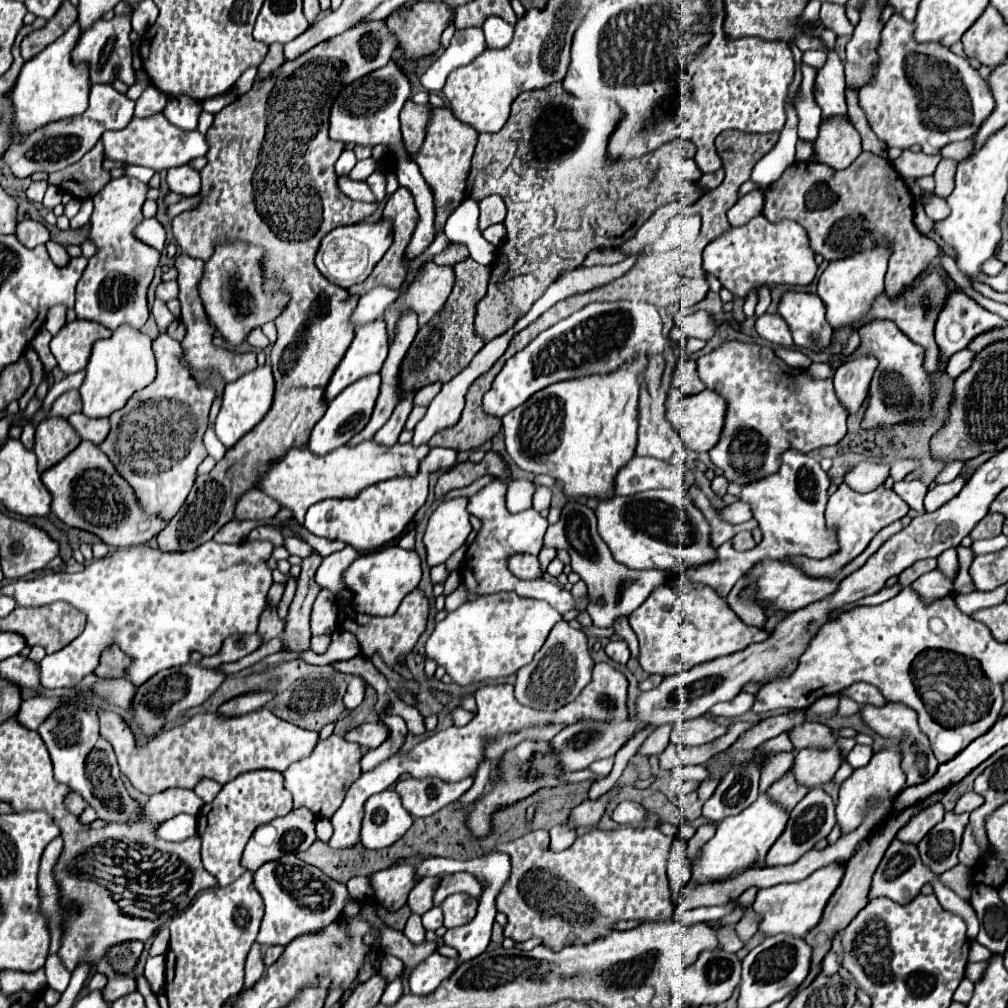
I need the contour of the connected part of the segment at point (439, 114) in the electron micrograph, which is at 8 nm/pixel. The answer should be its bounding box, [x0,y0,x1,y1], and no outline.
[413,108,479,234]

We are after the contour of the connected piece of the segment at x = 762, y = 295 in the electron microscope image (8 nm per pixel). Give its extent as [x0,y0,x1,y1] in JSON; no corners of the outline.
[755,284,771,316]

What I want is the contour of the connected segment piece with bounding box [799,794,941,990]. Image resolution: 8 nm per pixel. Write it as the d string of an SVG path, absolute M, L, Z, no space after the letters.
M935 794L935 796L923 800L923 802L917 804L917 806L905 808L905 810L899 812L897 816L889 818L889 820L885 822L885 826L883 826L875 836L871 836L871 838L867 838L867 840L863 840L863 842L859 844L859 848L855 850L855 854L851 856L851 860L849 860L847 866L845 866L845 874L843 874L843 880L841 880L839 888L833 892L831 900L829 900L827 906L825 906L825 912L823 912L823 918L821 918L819 926L815 926L815 930L809 930L807 936L805 936L805 942L813 948L813 956L811 956L811 974L807 976L807 982L803 982L803 986L799 986L799 990L807 988L807 986L813 982L813 978L817 978L817 974L821 972L821 962L823 962L823 958L827 956L827 952L831 950L831 934L835 934L835 930L845 930L845 926L851 922L851 918L855 918L855 914L857 914L863 906L867 906L867 890L871 890L871 878L873 878L873 874L875 874L875 870L877 870L877 866L879 866L879 862L881 862L881 858L883 858L883 854L885 854L889 842L891 842L891 840L895 838L895 834L899 832L899 828L901 828L921 806L927 806L927 804L931 804L931 802L939 800L939 798L941 798L941 794Z

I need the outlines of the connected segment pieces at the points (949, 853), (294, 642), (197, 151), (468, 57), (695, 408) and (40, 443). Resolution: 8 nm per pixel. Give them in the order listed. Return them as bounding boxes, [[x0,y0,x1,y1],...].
[[917,812,967,874],[281,550,321,652],[101,114,207,170],[421,28,485,92],[665,388,725,452],[35,418,81,472]]

